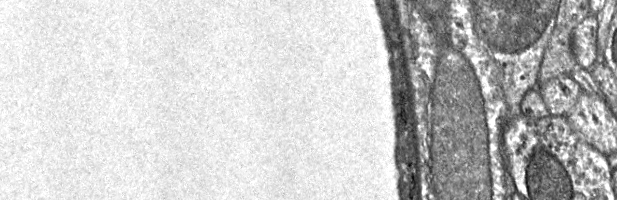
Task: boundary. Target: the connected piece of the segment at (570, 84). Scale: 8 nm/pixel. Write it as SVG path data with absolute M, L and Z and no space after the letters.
M561 75L537 87L551 115L565 116L583 91L570 75Z

